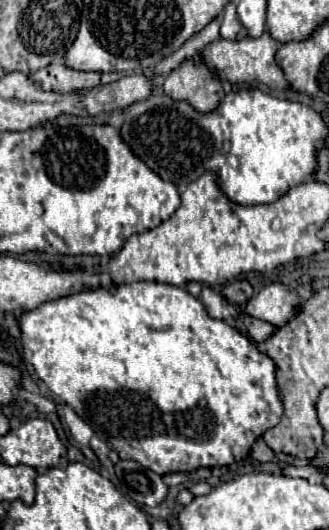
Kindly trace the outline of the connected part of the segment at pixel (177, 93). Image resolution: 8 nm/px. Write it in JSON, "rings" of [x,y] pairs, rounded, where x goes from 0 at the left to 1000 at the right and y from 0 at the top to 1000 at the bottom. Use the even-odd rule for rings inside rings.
{"rings":[[[602,106],[559,113],[547,128],[523,132],[492,162],[498,177],[523,189],[559,189],[608,215],[657,208],[681,185],[675,155],[650,147],[626,125],[602,121]]]}

